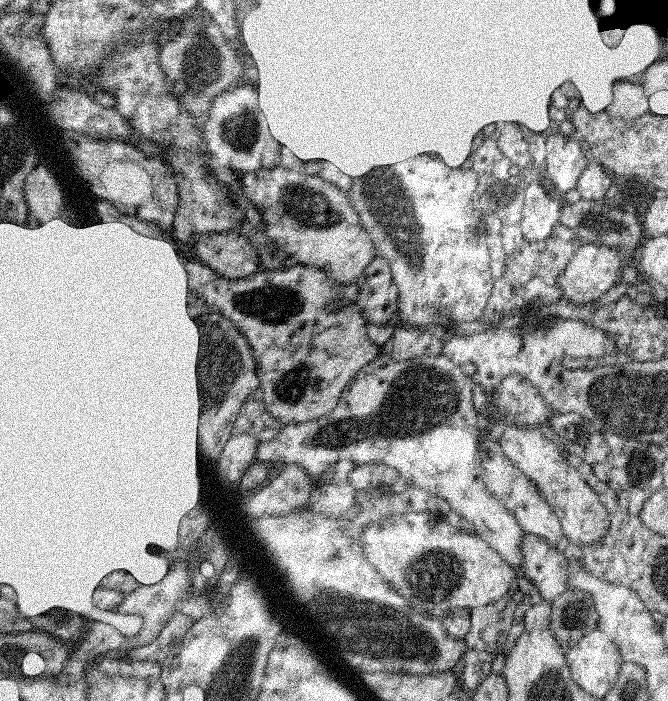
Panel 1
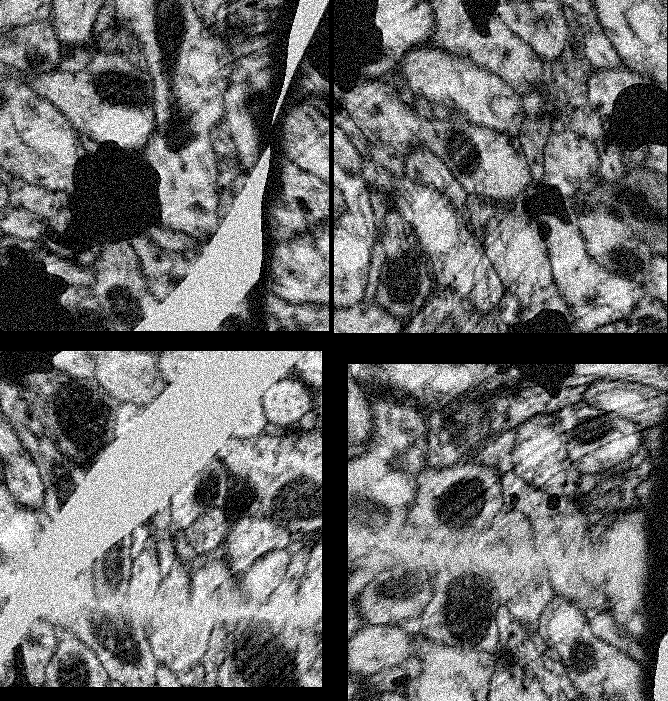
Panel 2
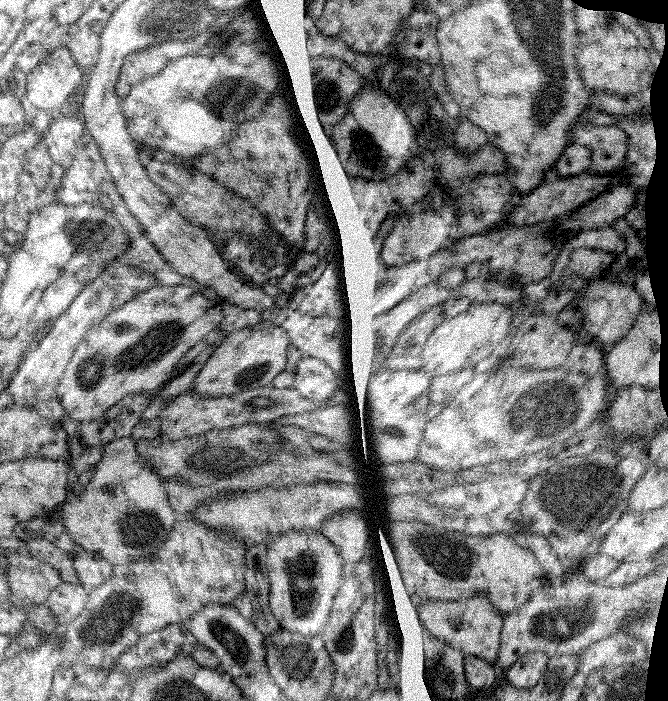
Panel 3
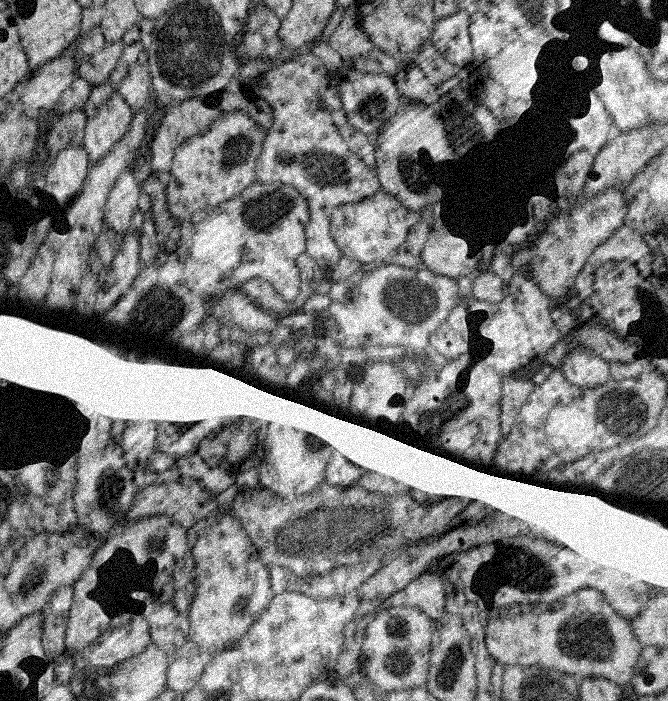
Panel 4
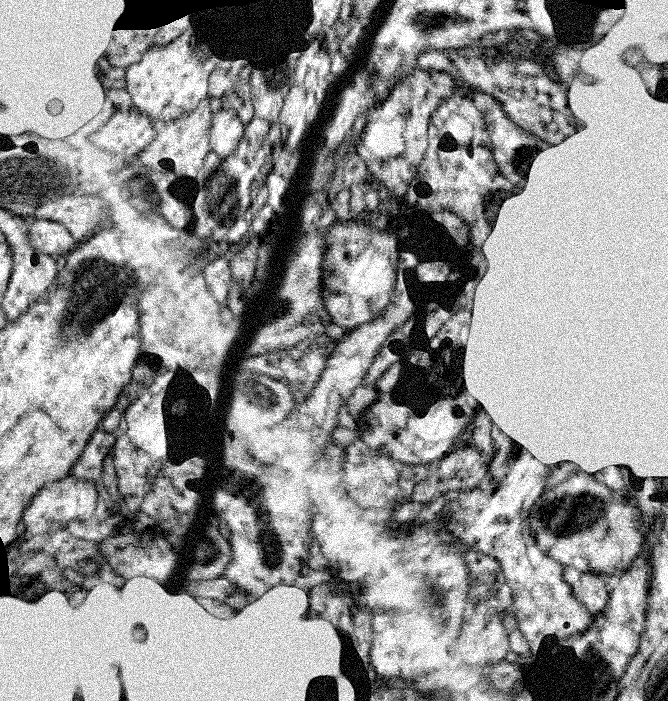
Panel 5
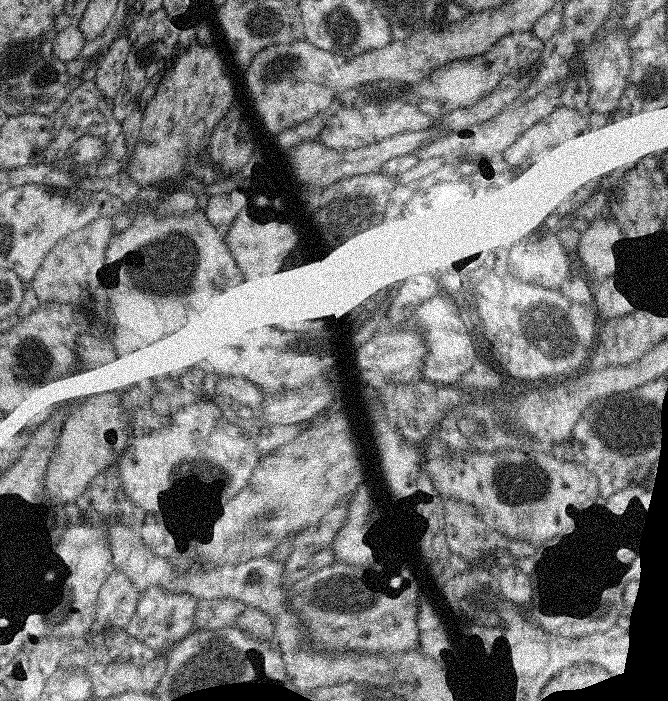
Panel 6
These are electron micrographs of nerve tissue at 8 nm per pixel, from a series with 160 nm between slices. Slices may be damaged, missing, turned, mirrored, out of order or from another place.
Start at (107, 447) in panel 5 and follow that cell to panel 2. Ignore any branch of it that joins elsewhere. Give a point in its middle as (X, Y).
(602, 53)

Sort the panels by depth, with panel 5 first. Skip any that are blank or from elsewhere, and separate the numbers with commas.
5, 2, 1, 6, 3, 4

